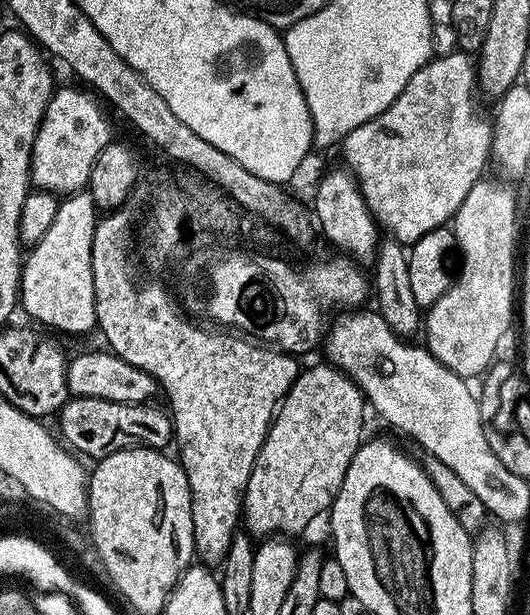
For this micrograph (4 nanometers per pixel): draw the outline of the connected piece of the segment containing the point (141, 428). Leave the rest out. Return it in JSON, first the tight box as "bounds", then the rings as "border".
{"bounds":[58,395,174,461],"border":[[[89,395],[69,398],[58,412],[59,438],[73,452],[81,456],[89,455],[92,461],[105,459],[110,453],[125,451],[133,445],[153,449],[167,448],[167,443],[171,444],[174,439],[172,416],[163,406],[155,407],[154,404],[152,401],[119,403],[109,399],[95,399]]]}

